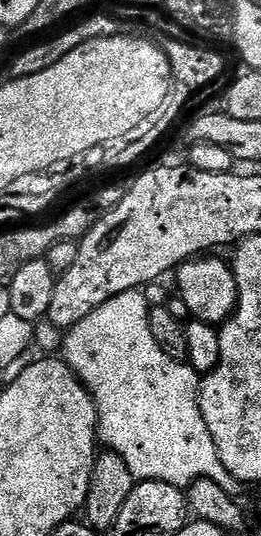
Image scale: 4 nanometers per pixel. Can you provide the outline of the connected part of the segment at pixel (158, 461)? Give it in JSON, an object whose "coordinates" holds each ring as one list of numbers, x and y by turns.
{"coordinates":[[143,290,127,291,106,301,106,305,98,305,98,309,94,309,86,321,78,321,78,325,65,331,58,325,41,321,35,324,35,350,56,353,64,343,62,361,83,381,84,388,96,402,99,442,122,457,136,481,162,481,166,485,187,489,199,479,209,479,214,481,214,485,222,485,226,493,239,496,242,485,232,476,230,469,222,465,214,437,210,437,210,429,206,429,206,421,202,417,201,376,187,363,179,363,162,353,158,341,154,341,154,333,150,333,149,310,148,297]]}

